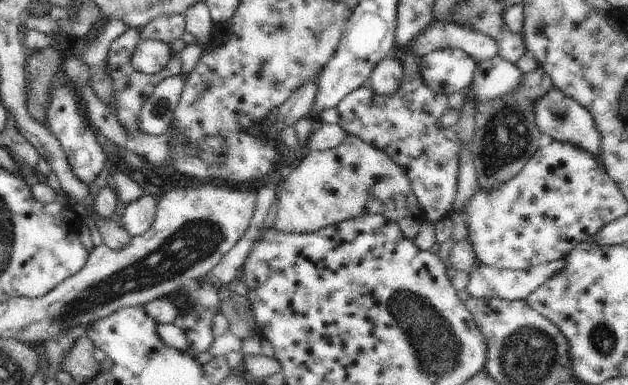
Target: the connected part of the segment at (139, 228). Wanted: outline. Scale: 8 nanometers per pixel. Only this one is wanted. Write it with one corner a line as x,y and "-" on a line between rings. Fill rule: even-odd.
144,193
137,201
126,206
121,221
132,238
143,235
151,227
156,216
156,200
156,197

